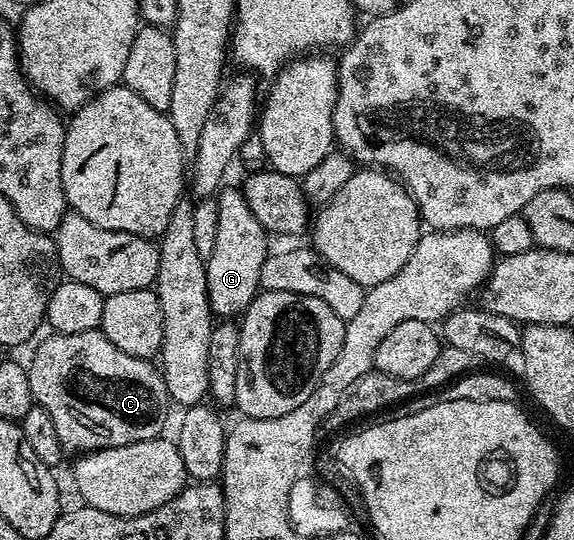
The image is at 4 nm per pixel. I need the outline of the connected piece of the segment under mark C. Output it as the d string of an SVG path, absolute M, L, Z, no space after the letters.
M101 330L88 333L57 333L49 336L34 351L28 362L30 388L34 402L45 409L48 417L56 421L56 437L60 437L67 452L85 453L120 445L132 445L136 441L159 438L166 427L166 406L172 400L162 380L162 372L151 360L132 357L116 349Z

